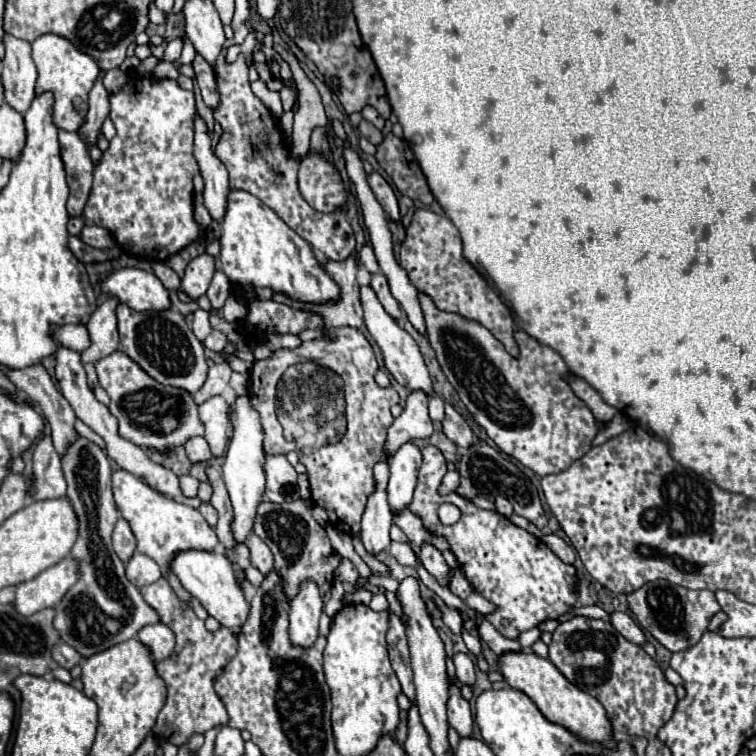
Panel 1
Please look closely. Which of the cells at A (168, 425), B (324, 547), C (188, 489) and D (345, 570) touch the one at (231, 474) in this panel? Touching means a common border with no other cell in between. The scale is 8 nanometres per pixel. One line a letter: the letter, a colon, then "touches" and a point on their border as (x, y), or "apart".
A: apart
B: touches (255, 515)
C: apart
D: apart

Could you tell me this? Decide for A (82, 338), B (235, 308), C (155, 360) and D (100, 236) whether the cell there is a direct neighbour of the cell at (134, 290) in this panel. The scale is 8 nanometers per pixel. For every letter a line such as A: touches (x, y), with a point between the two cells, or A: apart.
A: apart
B: apart
C: touches (144, 311)
D: apart

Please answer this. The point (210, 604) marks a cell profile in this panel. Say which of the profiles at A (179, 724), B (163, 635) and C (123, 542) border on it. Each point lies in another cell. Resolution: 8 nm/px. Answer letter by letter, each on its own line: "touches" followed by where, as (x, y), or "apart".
A: touches (229, 627)
B: apart
C: apart

